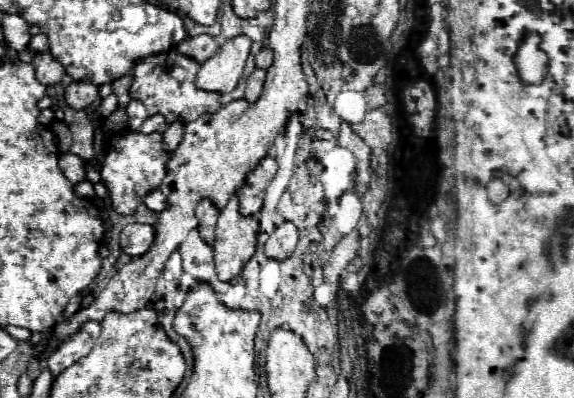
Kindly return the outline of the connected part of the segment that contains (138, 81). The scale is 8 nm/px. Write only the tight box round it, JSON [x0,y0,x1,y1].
[131,49,221,125]

